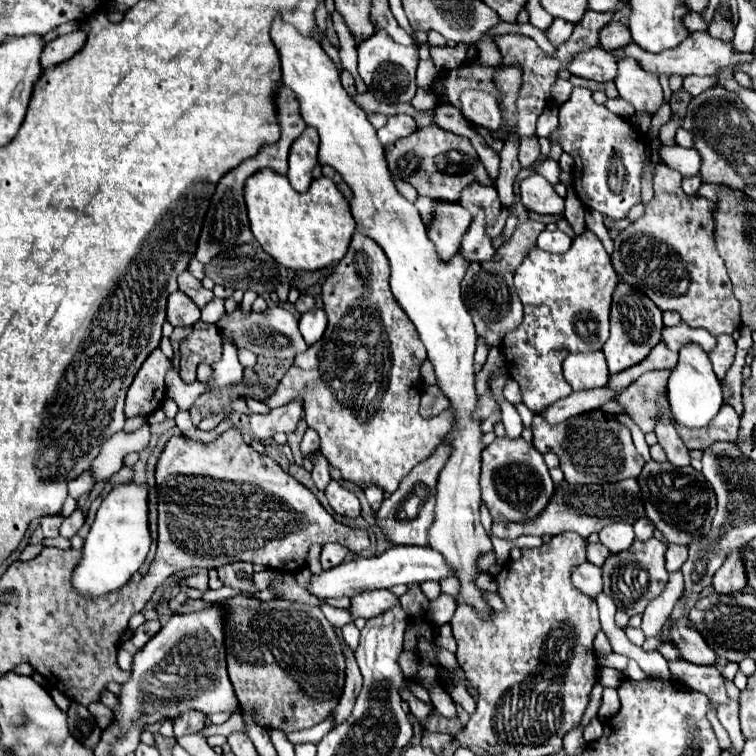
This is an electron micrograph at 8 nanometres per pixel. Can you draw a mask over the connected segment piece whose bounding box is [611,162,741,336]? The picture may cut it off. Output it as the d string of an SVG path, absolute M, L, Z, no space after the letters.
M659 162L655 168L653 186L655 186L655 196L645 206L645 214L639 220L635 220L629 228L625 228L615 240L615 252L611 256L615 272L629 284L635 284L639 290L643 290L661 310L679 312L685 324L693 328L705 328L713 336L733 334L737 328L741 328L741 316L739 316L741 306L731 292L731 280L715 248L715 238L713 238L715 202L697 196L687 196L681 190L681 174L665 166L663 162Z

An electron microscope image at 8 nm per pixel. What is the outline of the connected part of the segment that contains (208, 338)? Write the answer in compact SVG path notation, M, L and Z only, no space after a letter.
M197 322L193 332L181 342L181 370L179 376L186 383L196 381L197 366L201 363L212 365L222 357L223 340L215 324Z

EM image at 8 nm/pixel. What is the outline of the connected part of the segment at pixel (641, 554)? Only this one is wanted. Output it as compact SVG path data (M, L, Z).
M657 538L649 542L635 540L631 548L611 556L603 564L603 592L615 602L617 610L623 610L627 616L643 614L647 604L657 598L665 584L667 584L667 570L665 570L665 550L667 546L661 544Z

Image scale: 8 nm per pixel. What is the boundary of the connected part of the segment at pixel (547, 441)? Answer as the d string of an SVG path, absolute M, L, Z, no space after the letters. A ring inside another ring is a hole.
M599 410L573 416L565 424L547 426L539 416L533 418L533 446L539 452L555 452L561 460L561 470L565 480L571 484L599 484L599 482L617 482L631 476L639 476L645 460L633 446L631 432L627 426L603 414Z

